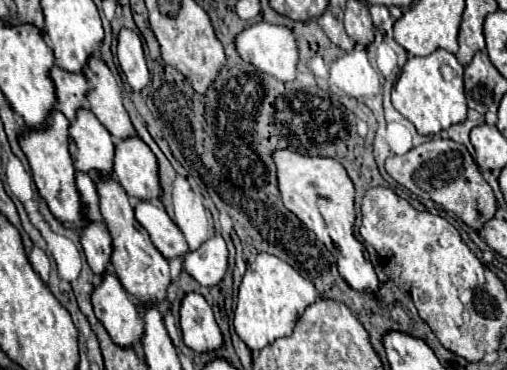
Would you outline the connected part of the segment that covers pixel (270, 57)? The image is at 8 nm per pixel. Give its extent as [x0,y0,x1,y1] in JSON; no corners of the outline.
[237,23,299,83]

